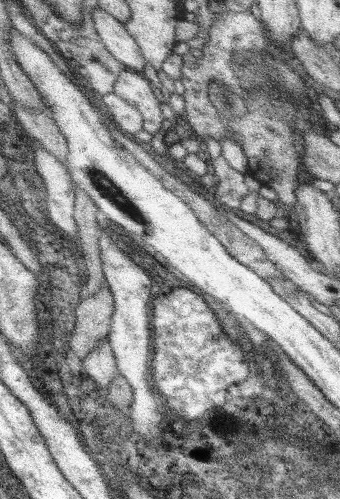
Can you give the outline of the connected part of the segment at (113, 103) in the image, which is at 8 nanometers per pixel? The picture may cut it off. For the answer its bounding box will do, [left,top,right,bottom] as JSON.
[100,93,143,136]

